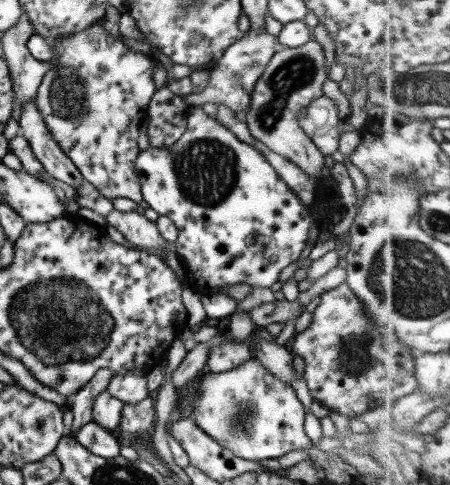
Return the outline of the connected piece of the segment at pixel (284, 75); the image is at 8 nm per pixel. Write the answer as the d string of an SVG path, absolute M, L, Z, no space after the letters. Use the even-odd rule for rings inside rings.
M309 40L301 47L285 47L271 58L263 75L257 81L243 121L247 124L251 136L263 142L273 152L297 164L305 174L316 180L319 190L323 181L320 175L321 168L325 164L325 155L302 129L299 118L313 100L324 95L323 84L327 78L329 73L321 44Z

